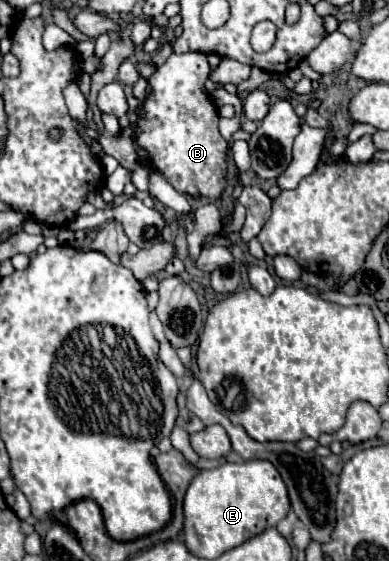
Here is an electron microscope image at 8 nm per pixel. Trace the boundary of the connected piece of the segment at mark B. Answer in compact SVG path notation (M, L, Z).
M186 52L186 54L172 54L156 72L148 78L150 94L146 100L134 108L132 112L138 116L136 122L130 122L128 114L120 116L120 128L132 128L136 132L136 144L140 150L148 154L150 166L158 170L180 194L188 194L192 198L208 198L208 200L220 200L222 192L226 190L226 154L228 154L228 142L222 138L218 130L218 110L214 102L210 100L210 94L204 90L204 82L210 76L210 64L206 54L200 52Z

